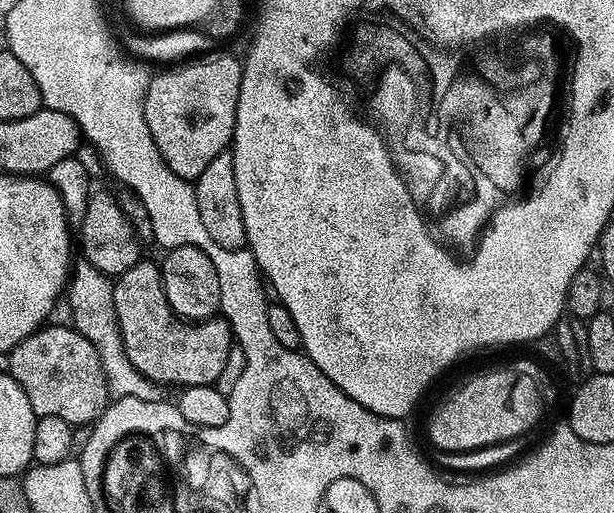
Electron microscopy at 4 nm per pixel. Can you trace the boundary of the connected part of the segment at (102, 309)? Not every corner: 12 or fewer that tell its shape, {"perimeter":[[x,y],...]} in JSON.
{"perimeter":[[80,261],[67,290],[71,322],[91,340],[110,395],[162,401],[127,360],[114,279]]}

